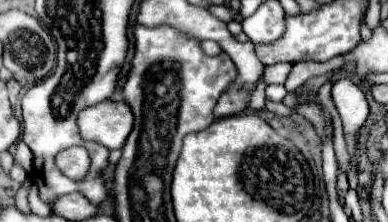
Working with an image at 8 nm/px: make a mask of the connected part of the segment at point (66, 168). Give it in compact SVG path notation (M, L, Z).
M74 146L58 154L58 168L68 177L80 180L86 176L90 166L89 153L84 147Z

